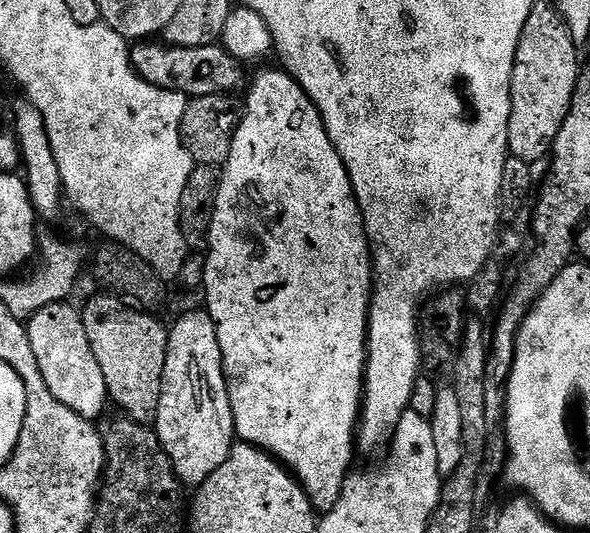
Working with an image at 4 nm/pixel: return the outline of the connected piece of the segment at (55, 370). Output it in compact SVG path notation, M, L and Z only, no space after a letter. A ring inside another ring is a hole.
M60 301L43 307L29 318L27 328L31 351L35 351L35 363L39 363L47 391L51 391L63 407L71 407L75 415L96 422L106 412L105 405L110 404L109 392L107 383L103 383L103 371L95 360L95 351L91 351L91 343L87 343L87 331L83 327L81 314L78 306L76 309L73 303Z

